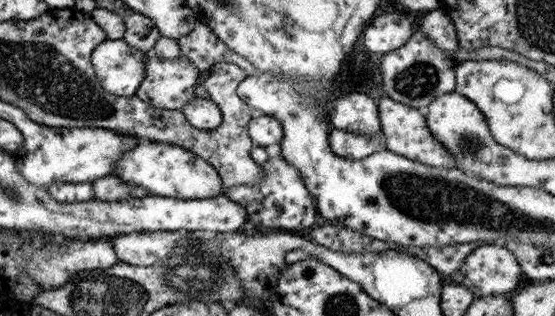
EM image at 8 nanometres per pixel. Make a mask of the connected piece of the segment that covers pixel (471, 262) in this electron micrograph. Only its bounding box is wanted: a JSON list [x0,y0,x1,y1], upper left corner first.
[449,243,525,299]

